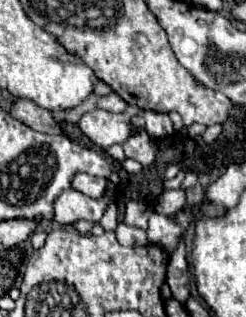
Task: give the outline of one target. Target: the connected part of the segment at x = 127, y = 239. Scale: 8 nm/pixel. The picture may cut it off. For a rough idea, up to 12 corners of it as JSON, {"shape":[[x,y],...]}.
{"shape":[[118,223],[116,237],[122,245],[148,243],[146,231]]}

